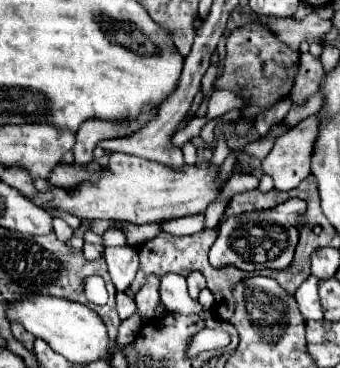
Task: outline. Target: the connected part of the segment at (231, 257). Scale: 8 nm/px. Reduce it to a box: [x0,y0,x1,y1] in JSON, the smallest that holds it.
[213,199,305,271]

